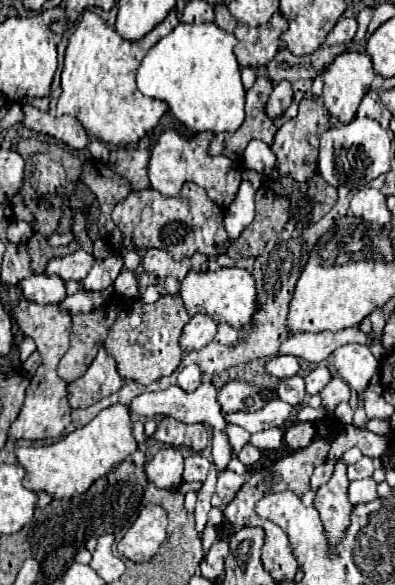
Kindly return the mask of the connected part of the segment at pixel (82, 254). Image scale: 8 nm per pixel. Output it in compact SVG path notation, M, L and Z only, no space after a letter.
M80 248L74 254L50 260L46 274L58 274L62 280L84 280L92 266L94 266L94 256Z

